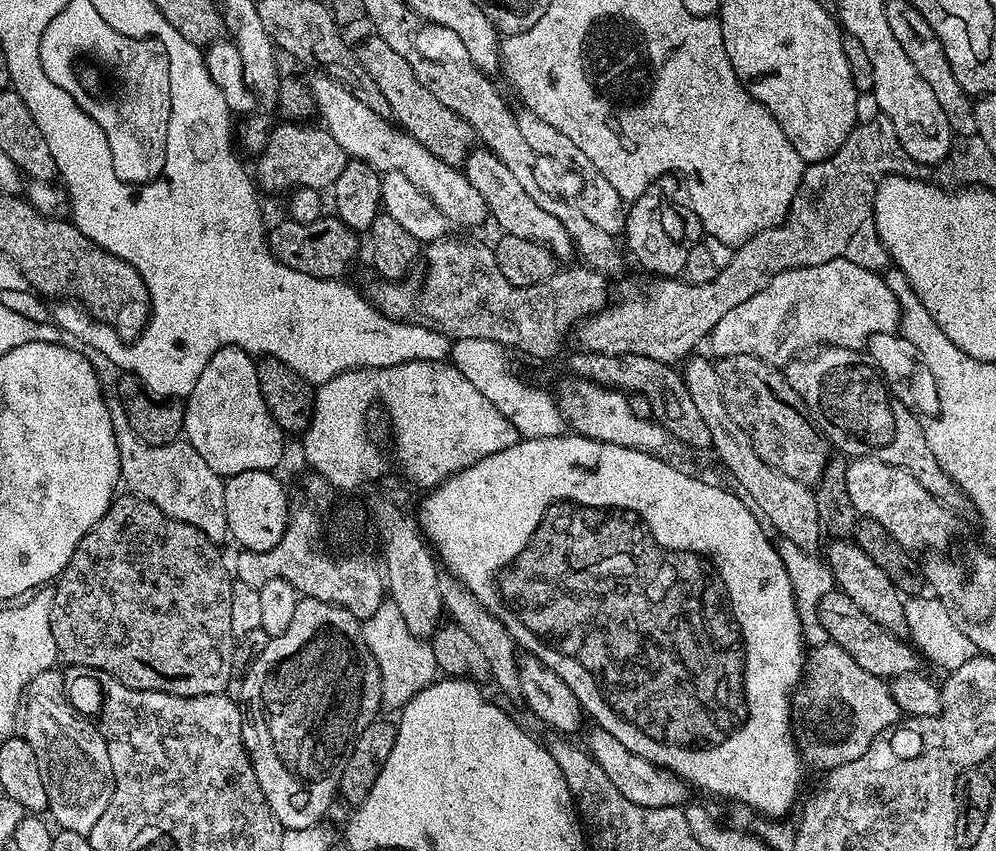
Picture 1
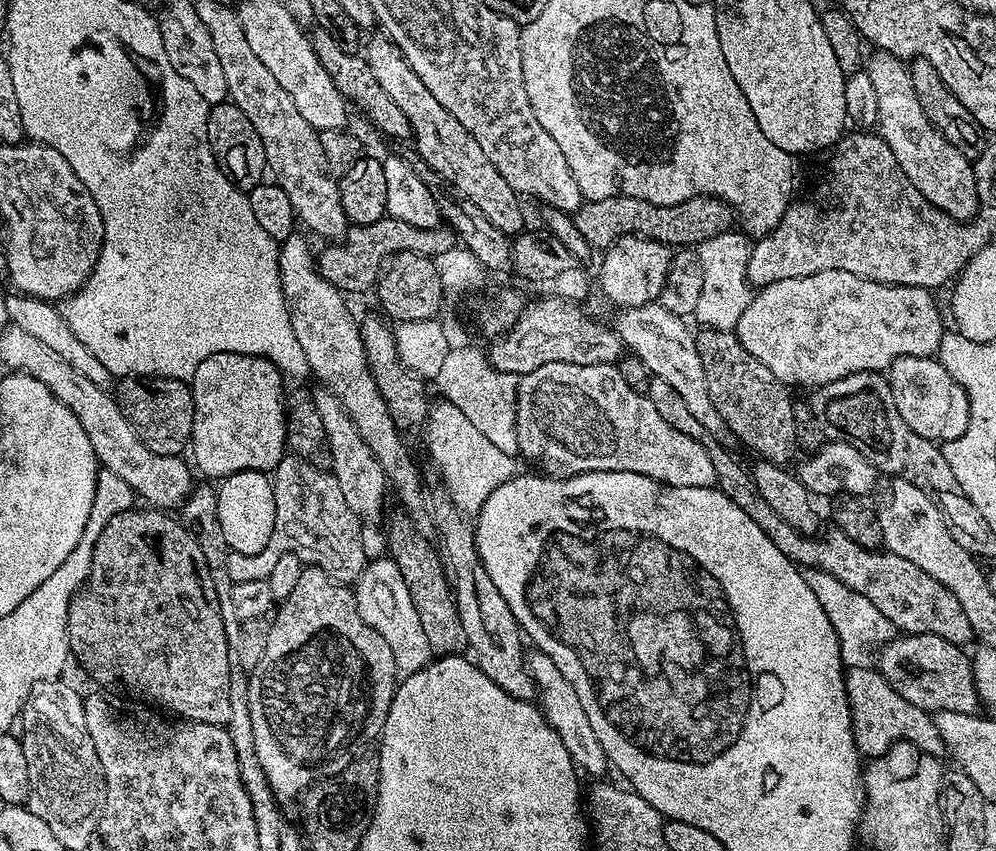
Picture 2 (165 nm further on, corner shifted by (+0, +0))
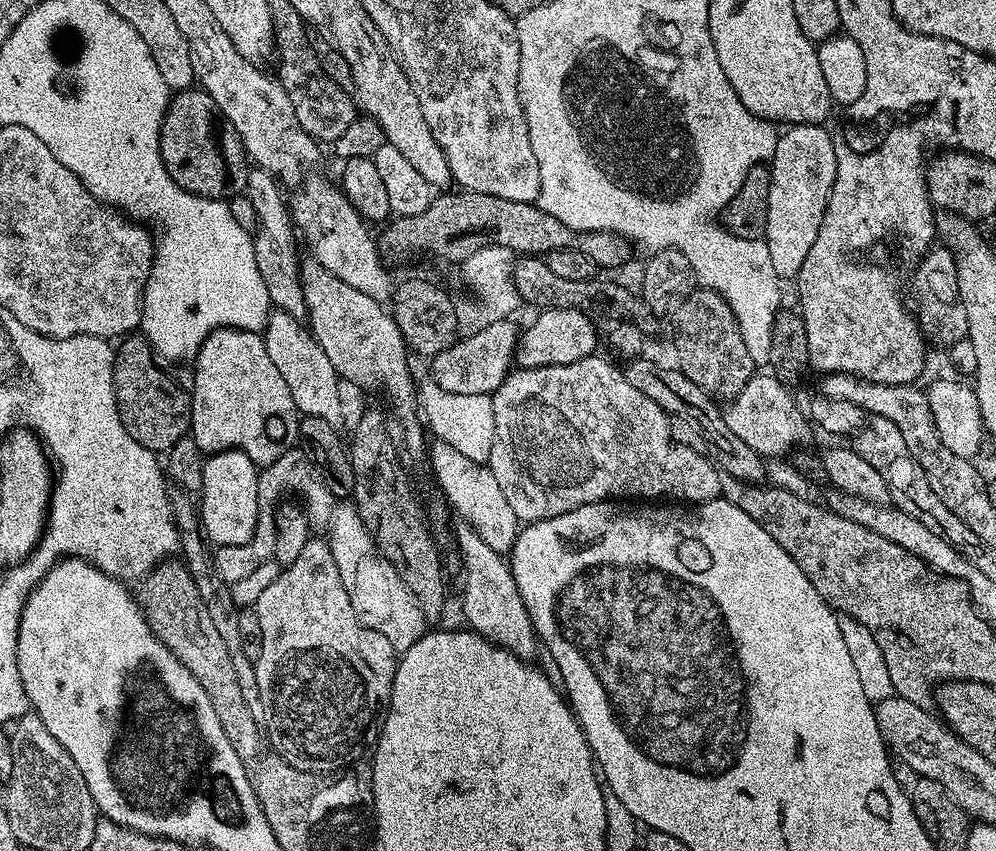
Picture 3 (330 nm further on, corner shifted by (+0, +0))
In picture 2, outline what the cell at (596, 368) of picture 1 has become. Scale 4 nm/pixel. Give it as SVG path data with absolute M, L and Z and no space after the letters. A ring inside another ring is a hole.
M651 377L649 382L648 398L654 402L658 414L670 426L693 438L710 456L710 462L714 462L715 487L720 489L738 510L746 510L754 522L758 522L762 534L782 550L798 566L805 566L807 569L816 569L826 571L838 578L838 581L844 582L846 586L856 590L866 598L874 602L882 614L893 623L901 633L911 634L913 632L929 632L938 634L946 638L946 642L967 645L967 640L973 639L972 627L966 618L966 613L962 610L962 605L958 603L958 598L938 582L938 578L930 578L926 570L918 570L914 562L906 558L898 558L898 554L887 550L877 550L874 548L863 548L858 546L858 542L850 542L846 534L829 530L825 536L805 534L794 530L790 522L782 522L774 510L770 510L770 505L762 499L762 494L758 494L758 486L754 486L751 471L747 467L743 468L734 457L728 453L729 449L720 444L714 434L698 421L694 414L687 409L686 402L679 397L678 390L656 377Z

